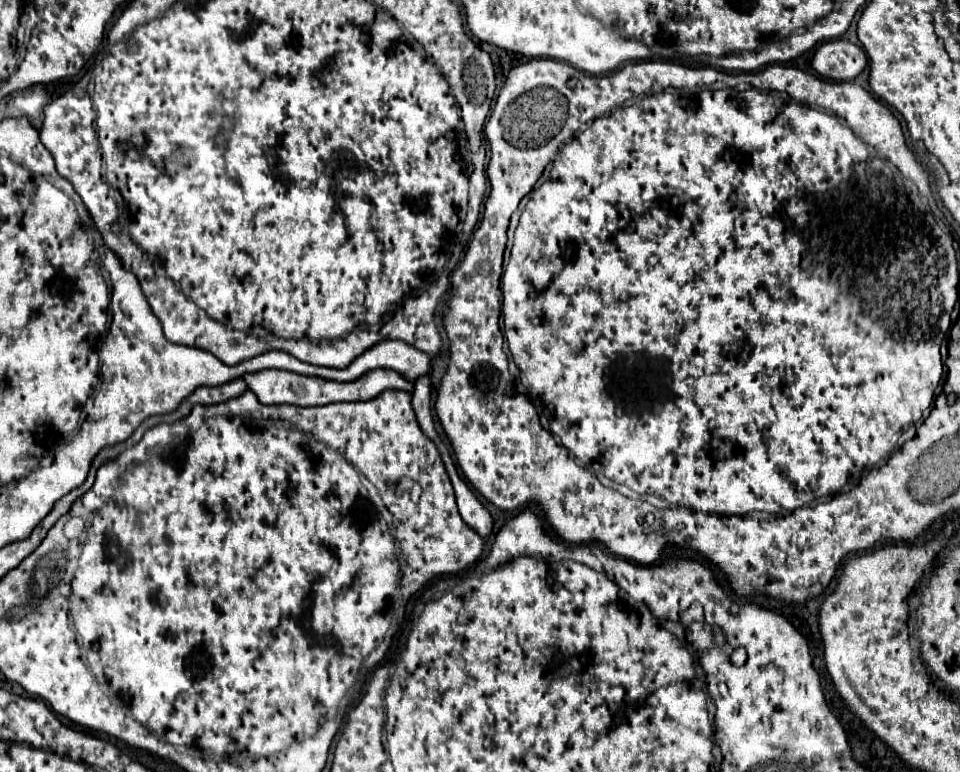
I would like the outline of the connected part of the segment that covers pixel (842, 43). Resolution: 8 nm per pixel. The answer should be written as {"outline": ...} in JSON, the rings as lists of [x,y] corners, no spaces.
{"outline":[[[828,40],[816,50],[812,66],[830,80],[854,80],[866,66],[866,54],[848,40]]]}

